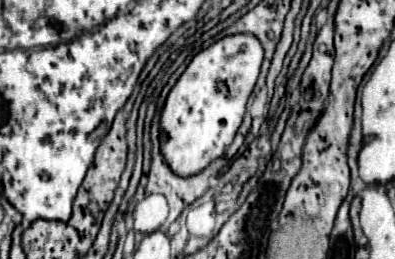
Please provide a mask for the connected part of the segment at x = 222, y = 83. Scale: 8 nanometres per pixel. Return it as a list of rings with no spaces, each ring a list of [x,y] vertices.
[[[255,35],[223,37],[193,57],[177,85],[169,91],[159,123],[161,155],[175,175],[191,177],[227,151],[243,121],[261,61],[263,47],[259,47]]]

